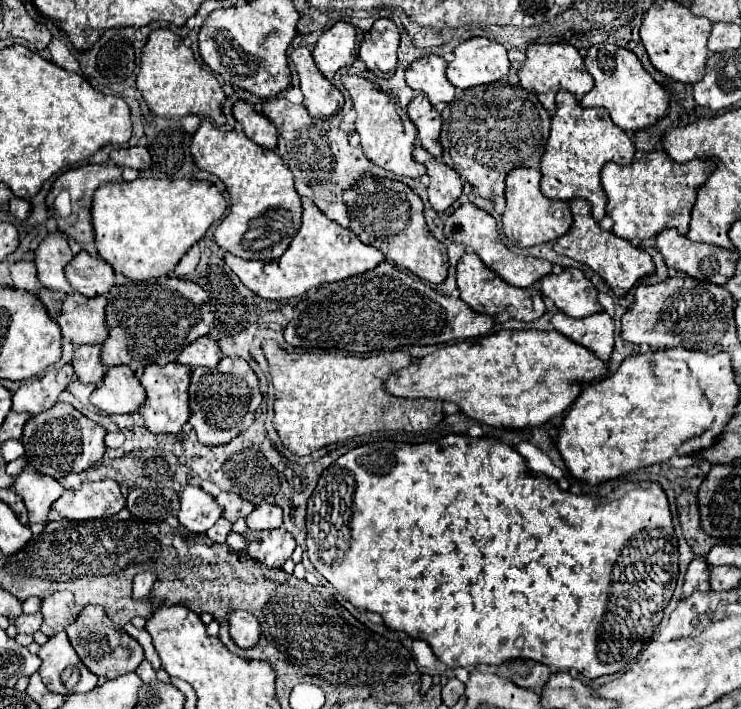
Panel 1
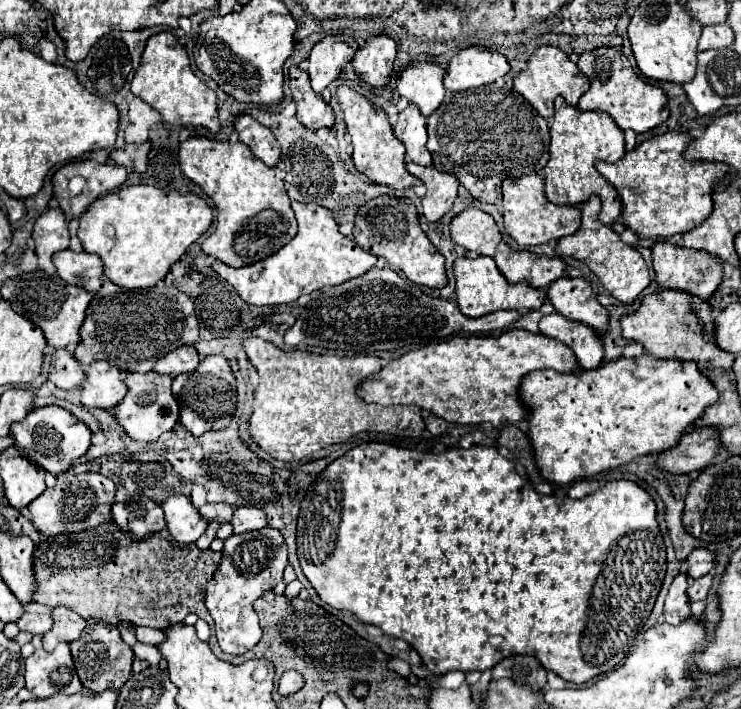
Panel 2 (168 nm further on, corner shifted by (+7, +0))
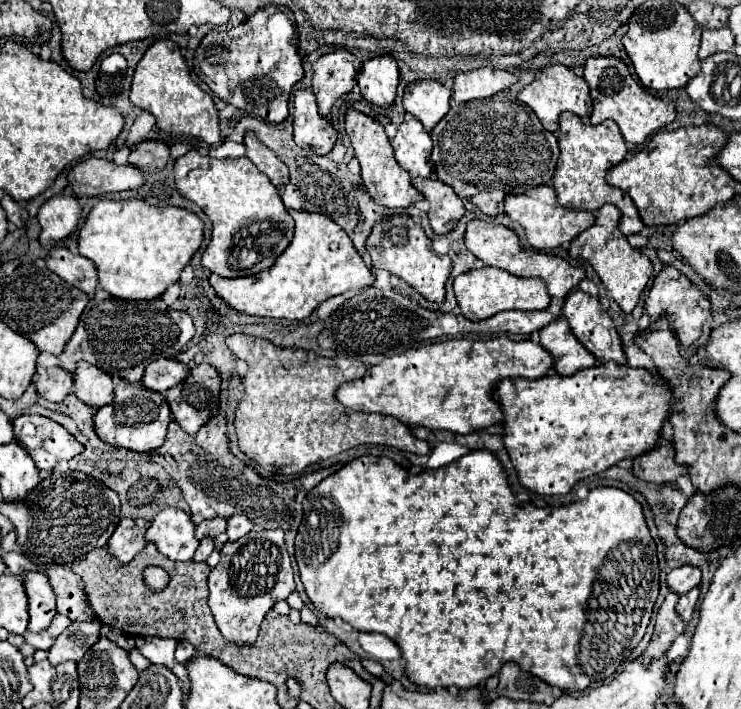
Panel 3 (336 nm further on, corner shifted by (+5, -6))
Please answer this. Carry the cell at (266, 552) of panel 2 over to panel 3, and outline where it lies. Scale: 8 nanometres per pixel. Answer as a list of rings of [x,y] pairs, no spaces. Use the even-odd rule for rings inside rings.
[[[252,530],[242,540],[226,542],[220,550],[220,562],[208,576],[210,610],[214,620],[226,636],[236,644],[252,644],[258,638],[258,628],[266,612],[278,600],[286,600],[296,584],[292,578],[290,556],[284,544],[282,530]]]

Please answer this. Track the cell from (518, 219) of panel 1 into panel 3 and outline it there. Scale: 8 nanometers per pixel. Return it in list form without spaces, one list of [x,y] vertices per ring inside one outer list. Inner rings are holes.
[[[538,186],[538,188],[530,188],[524,194],[508,196],[504,200],[504,212],[510,216],[510,220],[524,226],[526,238],[528,238],[530,246],[536,248],[536,250],[552,250],[552,248],[556,248],[556,246],[550,246],[550,244],[566,246],[572,238],[576,238],[582,230],[590,228],[594,224],[594,220],[596,220],[596,214],[592,214],[592,212],[572,210],[572,208],[560,206],[558,200],[556,200],[556,192],[550,186]]]

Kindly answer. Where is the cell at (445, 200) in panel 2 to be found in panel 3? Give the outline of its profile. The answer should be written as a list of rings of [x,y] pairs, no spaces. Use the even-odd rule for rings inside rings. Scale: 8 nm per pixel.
[[[414,178],[414,188],[430,202],[428,218],[430,226],[436,234],[448,234],[454,224],[464,216],[464,202],[456,196],[456,192],[434,178]]]

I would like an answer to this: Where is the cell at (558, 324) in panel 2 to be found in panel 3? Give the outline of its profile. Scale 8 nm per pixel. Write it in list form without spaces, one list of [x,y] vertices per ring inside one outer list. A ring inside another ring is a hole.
[[[558,318],[540,330],[540,344],[550,352],[554,370],[562,376],[570,376],[596,364],[596,358],[578,342],[564,318]]]

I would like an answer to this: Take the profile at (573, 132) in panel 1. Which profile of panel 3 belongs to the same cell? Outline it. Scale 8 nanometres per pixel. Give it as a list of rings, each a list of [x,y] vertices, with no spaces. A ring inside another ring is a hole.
[[[562,112],[558,142],[560,142],[560,160],[558,160],[556,174],[554,174],[554,190],[558,194],[558,202],[566,208],[590,210],[590,212],[596,212],[602,204],[610,202],[610,204],[618,206],[622,212],[620,232],[624,236],[642,232],[644,222],[642,222],[632,198],[626,192],[606,184],[606,172],[612,166],[620,164],[628,154],[628,148],[626,148],[626,142],[622,140],[618,124],[614,120],[606,120],[598,126],[592,126],[590,122],[578,118],[576,114]]]

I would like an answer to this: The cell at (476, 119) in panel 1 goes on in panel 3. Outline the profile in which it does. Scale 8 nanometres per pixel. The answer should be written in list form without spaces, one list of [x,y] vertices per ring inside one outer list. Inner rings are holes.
[[[514,90],[498,92],[486,100],[472,100],[470,104],[452,104],[450,112],[432,130],[432,166],[436,178],[454,188],[460,198],[468,198],[478,210],[488,216],[502,214],[504,198],[512,194],[522,194],[534,186],[552,186],[552,176],[560,156],[558,140],[552,132],[544,130],[530,106],[516,98]]]

